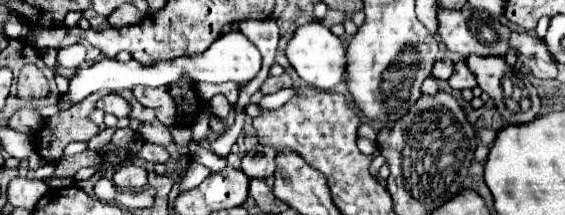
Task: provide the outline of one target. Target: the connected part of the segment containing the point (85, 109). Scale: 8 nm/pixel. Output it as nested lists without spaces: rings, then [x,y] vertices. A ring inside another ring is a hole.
[[[90,96],[82,104],[62,110],[56,116],[46,120],[44,128],[48,130],[48,142],[46,146],[38,146],[46,162],[56,162],[62,156],[62,150],[66,144],[74,140],[88,142],[92,136],[98,134],[98,126],[90,120],[94,102],[96,102],[96,96]]]

